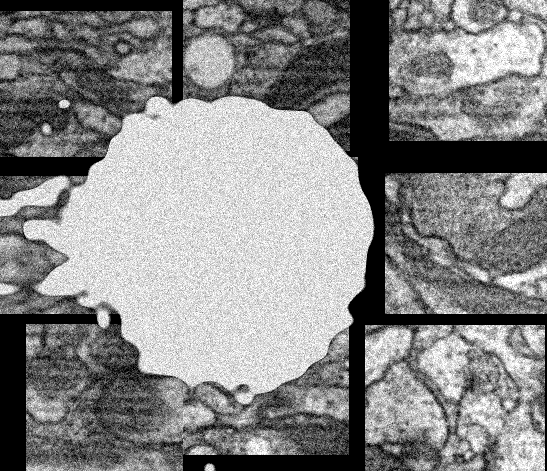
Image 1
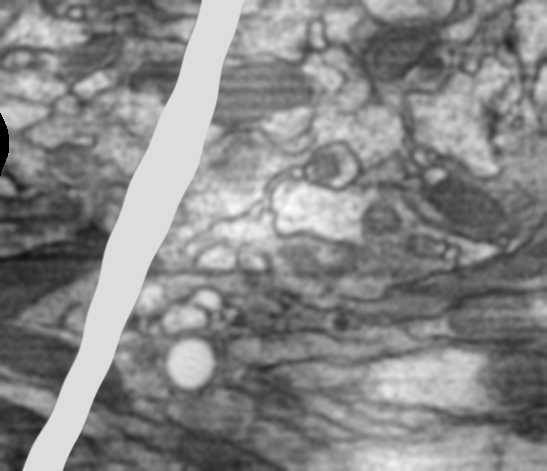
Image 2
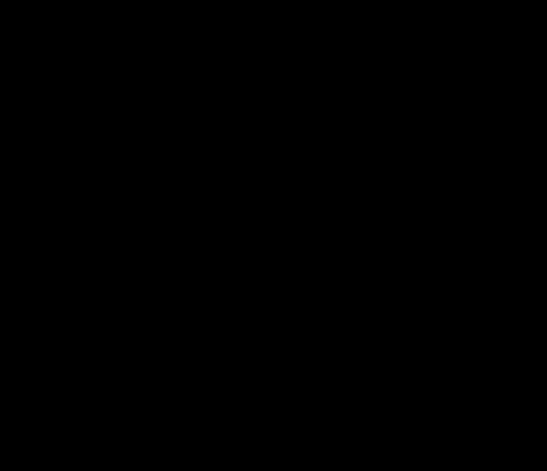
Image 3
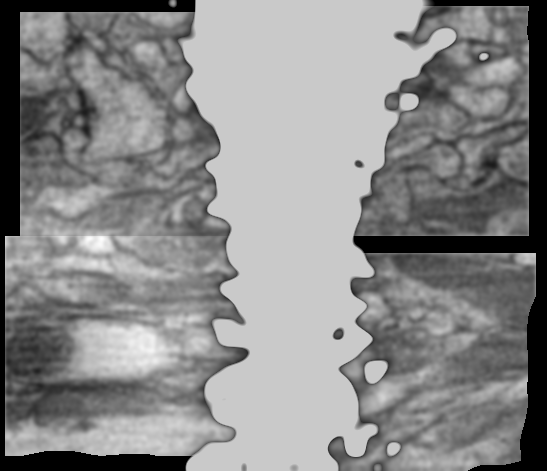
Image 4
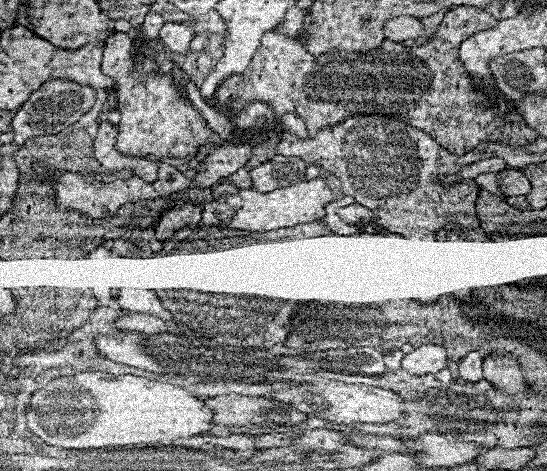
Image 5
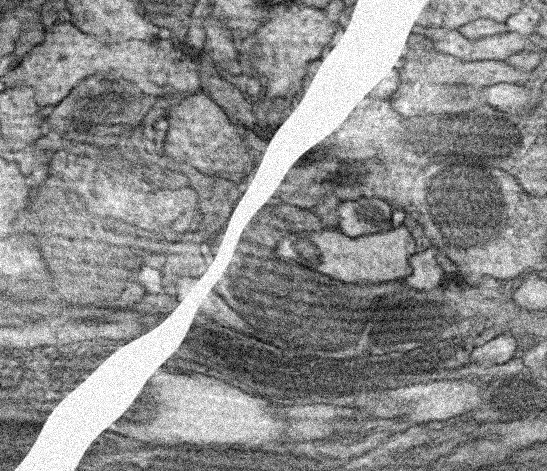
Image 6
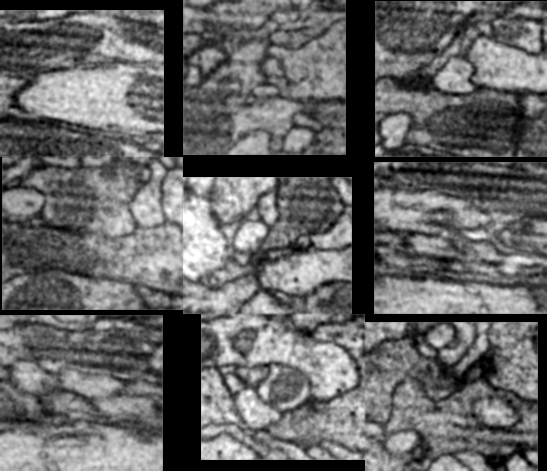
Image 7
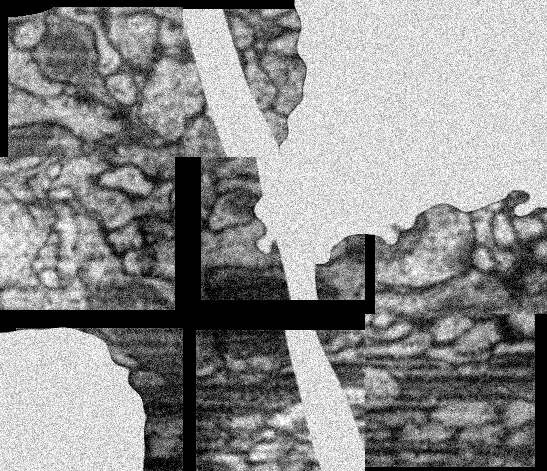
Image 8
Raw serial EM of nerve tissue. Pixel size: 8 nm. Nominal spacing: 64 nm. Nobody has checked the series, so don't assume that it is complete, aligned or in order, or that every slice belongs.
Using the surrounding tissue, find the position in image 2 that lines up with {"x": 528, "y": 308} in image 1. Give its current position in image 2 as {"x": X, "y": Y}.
{"x": 468, "y": 277}

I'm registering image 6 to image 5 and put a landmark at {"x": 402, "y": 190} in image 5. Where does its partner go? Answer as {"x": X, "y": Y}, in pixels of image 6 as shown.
{"x": 482, "y": 236}

